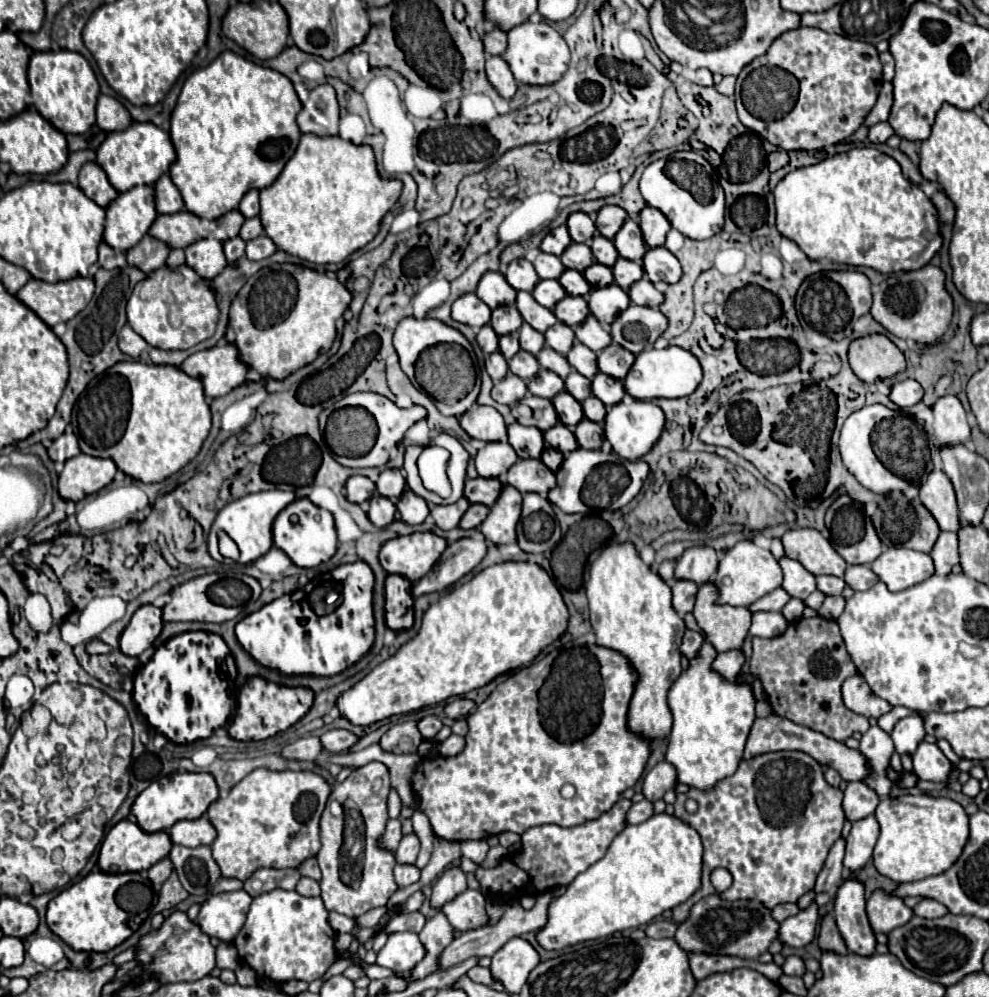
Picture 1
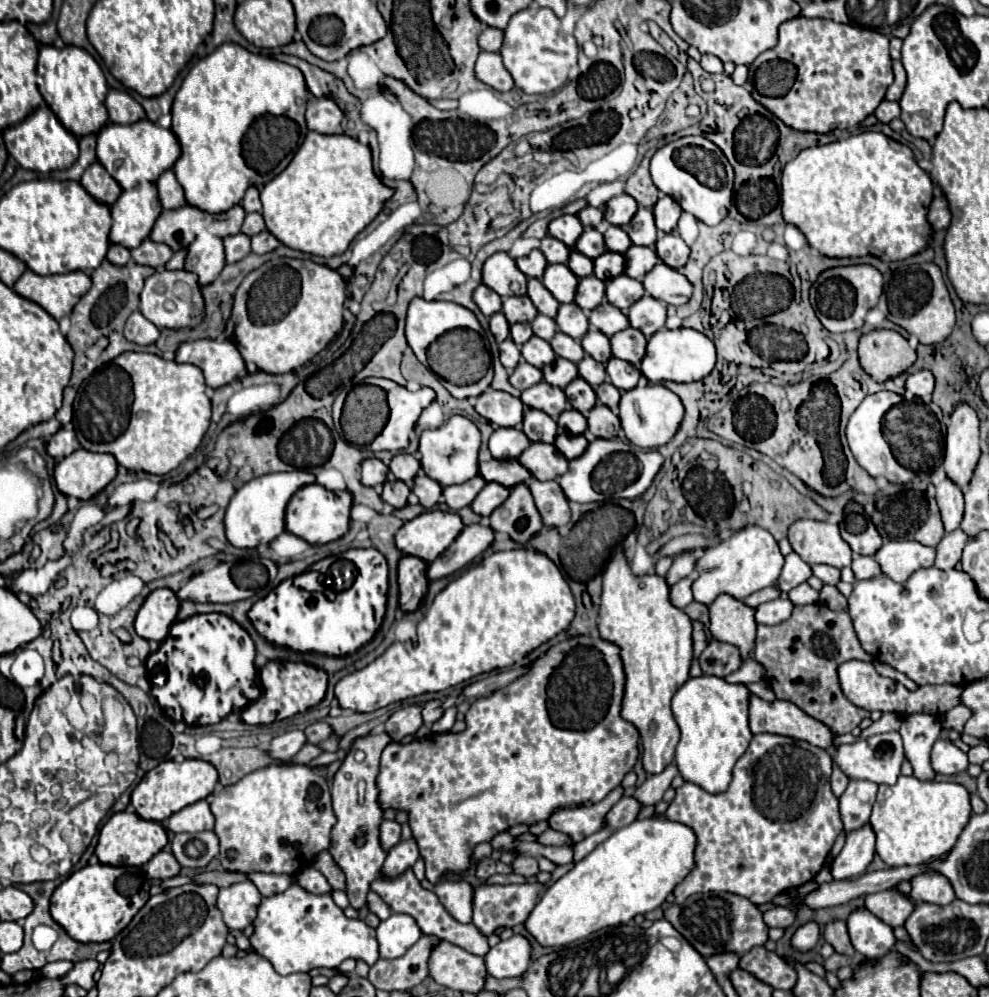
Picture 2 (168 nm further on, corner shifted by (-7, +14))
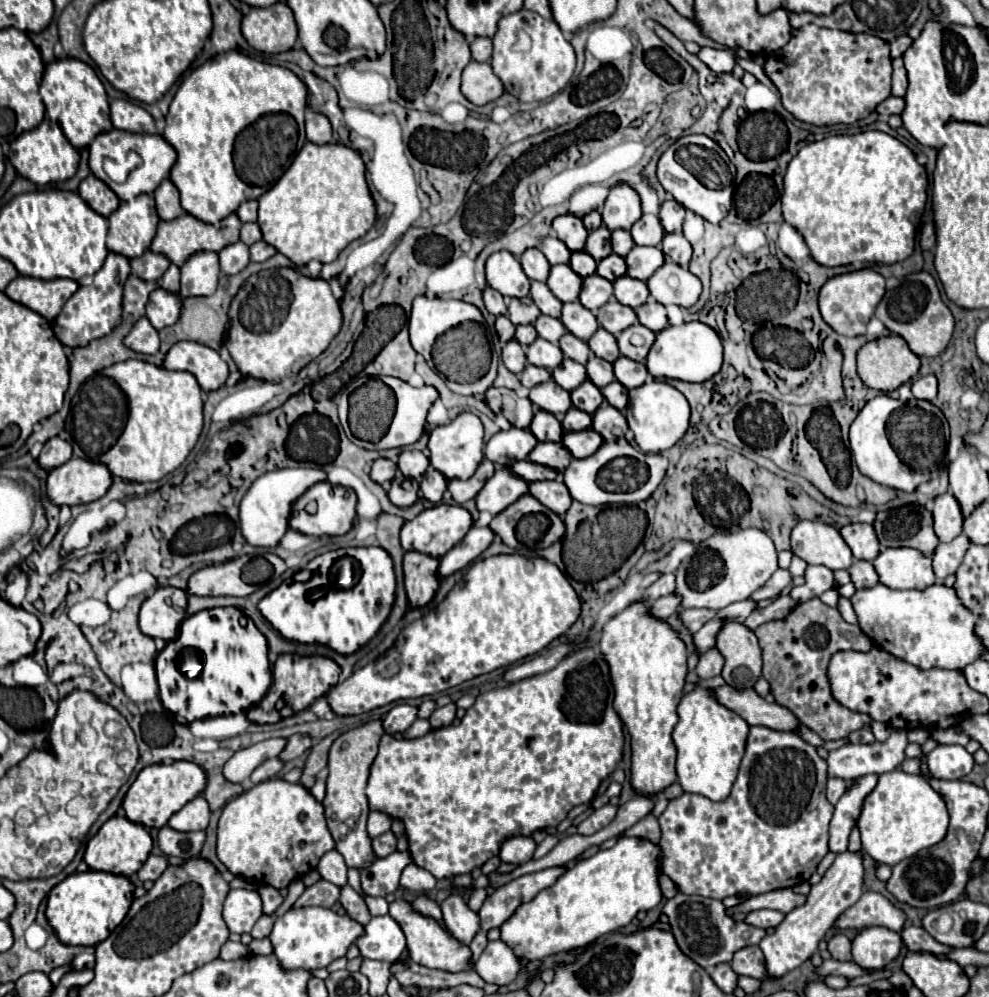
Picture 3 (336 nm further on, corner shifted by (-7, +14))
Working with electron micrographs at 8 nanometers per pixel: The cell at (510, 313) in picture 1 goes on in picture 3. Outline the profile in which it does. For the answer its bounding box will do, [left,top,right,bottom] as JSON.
[509,296,541,326]

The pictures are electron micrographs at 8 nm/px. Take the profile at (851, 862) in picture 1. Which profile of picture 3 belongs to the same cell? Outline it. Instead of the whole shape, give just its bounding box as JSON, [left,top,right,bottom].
[761,852,863,978]

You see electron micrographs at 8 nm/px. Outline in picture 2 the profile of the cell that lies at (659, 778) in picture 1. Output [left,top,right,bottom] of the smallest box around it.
[633,764,677,808]

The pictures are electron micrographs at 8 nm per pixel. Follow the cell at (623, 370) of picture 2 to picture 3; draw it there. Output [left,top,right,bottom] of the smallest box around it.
[613,356,647,388]

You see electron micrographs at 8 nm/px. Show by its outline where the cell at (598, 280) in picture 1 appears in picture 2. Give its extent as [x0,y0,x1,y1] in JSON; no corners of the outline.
[593,252,625,282]

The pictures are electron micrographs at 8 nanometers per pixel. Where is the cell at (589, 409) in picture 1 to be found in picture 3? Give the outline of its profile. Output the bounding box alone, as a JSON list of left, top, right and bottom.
[601,380,627,410]

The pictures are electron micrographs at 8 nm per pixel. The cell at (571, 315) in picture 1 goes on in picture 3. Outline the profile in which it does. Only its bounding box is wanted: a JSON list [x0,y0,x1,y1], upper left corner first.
[579,274,613,312]

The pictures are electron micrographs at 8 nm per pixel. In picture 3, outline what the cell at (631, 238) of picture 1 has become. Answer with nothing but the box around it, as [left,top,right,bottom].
[631,214,663,246]

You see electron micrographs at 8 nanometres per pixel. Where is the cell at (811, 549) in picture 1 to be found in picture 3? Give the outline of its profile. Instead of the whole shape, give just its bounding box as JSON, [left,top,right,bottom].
[791,520,853,570]

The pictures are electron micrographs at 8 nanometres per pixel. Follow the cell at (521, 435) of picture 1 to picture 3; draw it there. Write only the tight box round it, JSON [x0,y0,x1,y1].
[531,410,563,442]

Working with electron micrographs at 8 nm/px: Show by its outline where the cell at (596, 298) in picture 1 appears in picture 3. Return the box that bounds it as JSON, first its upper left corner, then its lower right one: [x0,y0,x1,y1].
[613,274,649,310]

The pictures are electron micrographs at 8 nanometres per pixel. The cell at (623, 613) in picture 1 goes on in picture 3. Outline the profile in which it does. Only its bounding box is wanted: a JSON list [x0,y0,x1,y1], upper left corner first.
[599,602,687,794]

